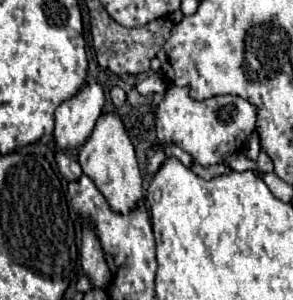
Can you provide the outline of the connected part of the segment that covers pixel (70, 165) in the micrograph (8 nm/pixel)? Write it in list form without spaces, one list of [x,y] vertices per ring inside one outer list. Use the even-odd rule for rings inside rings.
[[[62,151],[55,155],[55,160],[60,174],[62,174],[68,182],[76,182],[76,180],[82,176],[82,168],[80,168],[78,160],[66,156]]]

